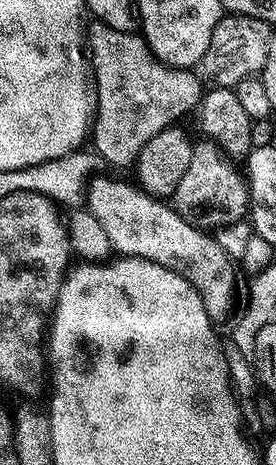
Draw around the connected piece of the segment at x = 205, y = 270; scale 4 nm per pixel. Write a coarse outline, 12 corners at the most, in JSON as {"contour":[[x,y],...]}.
{"contour":[[92,177],[86,209],[112,251],[177,272],[212,320],[236,263],[134,181]]}

